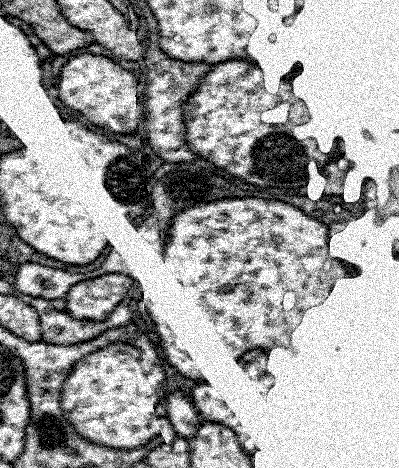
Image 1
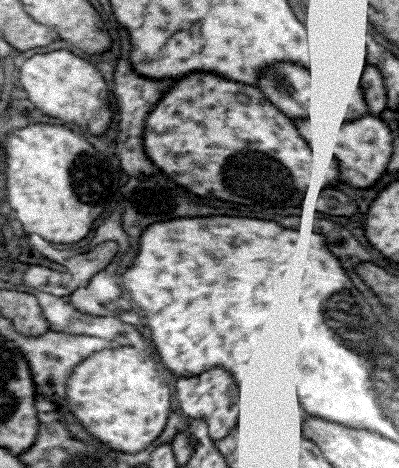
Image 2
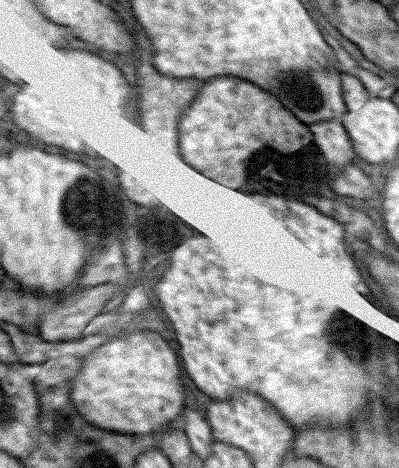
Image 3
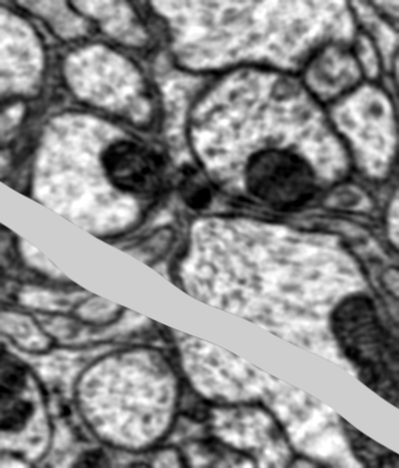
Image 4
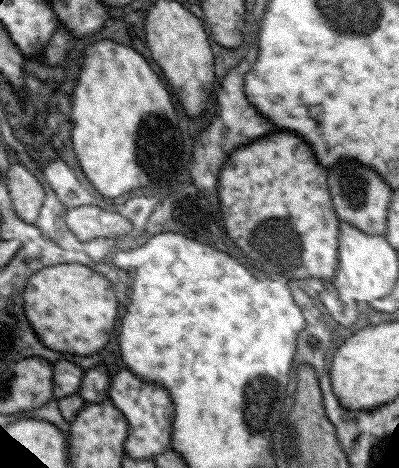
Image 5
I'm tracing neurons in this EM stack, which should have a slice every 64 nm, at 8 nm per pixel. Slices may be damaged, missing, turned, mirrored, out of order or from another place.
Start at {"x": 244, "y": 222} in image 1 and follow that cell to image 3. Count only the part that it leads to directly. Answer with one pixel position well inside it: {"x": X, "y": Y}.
{"x": 240, "y": 313}

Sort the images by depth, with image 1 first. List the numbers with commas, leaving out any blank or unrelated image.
1, 3, 5, 2, 4

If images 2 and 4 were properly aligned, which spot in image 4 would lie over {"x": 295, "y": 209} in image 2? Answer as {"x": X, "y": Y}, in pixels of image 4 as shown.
{"x": 312, "y": 208}

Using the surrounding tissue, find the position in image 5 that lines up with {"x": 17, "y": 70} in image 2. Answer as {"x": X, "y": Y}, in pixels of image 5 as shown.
{"x": 155, "y": 5}

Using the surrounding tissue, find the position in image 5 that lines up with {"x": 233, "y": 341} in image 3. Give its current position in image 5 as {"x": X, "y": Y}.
{"x": 182, "y": 335}

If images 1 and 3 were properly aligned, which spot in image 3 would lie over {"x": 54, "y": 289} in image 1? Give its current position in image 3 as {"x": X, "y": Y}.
{"x": 23, "y": 313}

